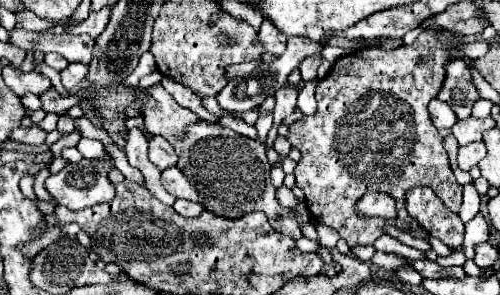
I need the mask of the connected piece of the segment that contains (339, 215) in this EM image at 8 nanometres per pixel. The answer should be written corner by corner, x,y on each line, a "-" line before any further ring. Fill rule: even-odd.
423,30
411,46
403,46
391,52
379,48
363,48
349,56
339,58
327,78
317,84
317,114
303,116
299,122
289,126
289,142
303,154
295,168
297,186
305,192
307,208
315,222
327,224
339,232
349,246
363,244
369,246
381,236
381,226
395,225
417,238
427,238
427,230
412,218
405,208
405,192
415,186
429,186
437,192
443,204
459,212
463,186
457,184
453,170
449,166
447,152
441,144
441,134
431,124
427,104
437,96
445,80
445,64
449,62
449,46
453,42
439,42
435,38
439,30
-
363,192
387,192
395,196
397,217
393,220
363,220
355,216
355,200

